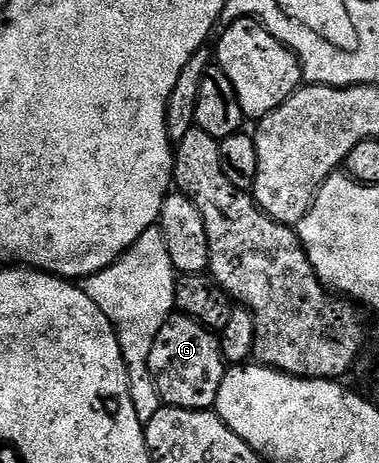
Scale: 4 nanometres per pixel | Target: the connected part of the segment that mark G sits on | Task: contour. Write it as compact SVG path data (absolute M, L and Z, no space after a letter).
M173 313L166 324L162 324L158 340L154 340L154 348L150 352L150 372L163 405L187 410L212 410L226 373L219 337L190 315Z

